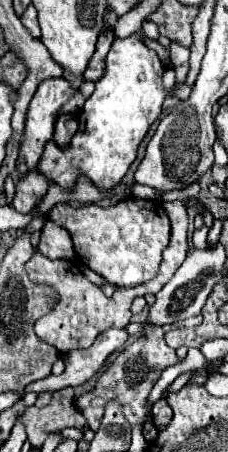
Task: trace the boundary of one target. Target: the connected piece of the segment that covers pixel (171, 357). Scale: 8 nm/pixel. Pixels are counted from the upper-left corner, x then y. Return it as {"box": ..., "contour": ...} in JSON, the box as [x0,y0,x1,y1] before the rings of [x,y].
{"box":[75,315,202,432],"contour":[[[202,315],[195,316],[195,318],[189,318],[181,324],[167,324],[167,326],[151,326],[151,330],[147,334],[143,334],[141,338],[137,338],[133,344],[129,344],[125,350],[119,352],[119,356],[115,358],[115,362],[99,376],[95,388],[79,398],[75,398],[75,406],[77,410],[87,418],[89,422],[89,428],[95,432],[99,430],[99,424],[101,424],[101,418],[103,418],[103,410],[105,410],[105,400],[119,400],[123,404],[123,414],[125,418],[129,420],[131,426],[137,426],[137,424],[143,424],[147,418],[149,418],[149,404],[147,404],[147,398],[149,398],[149,392],[155,384],[155,380],[159,378],[161,370],[167,368],[167,366],[173,366],[183,362],[173,348],[167,346],[165,342],[165,332],[171,330],[171,328],[177,328],[177,326],[198,326],[202,323]]]}

